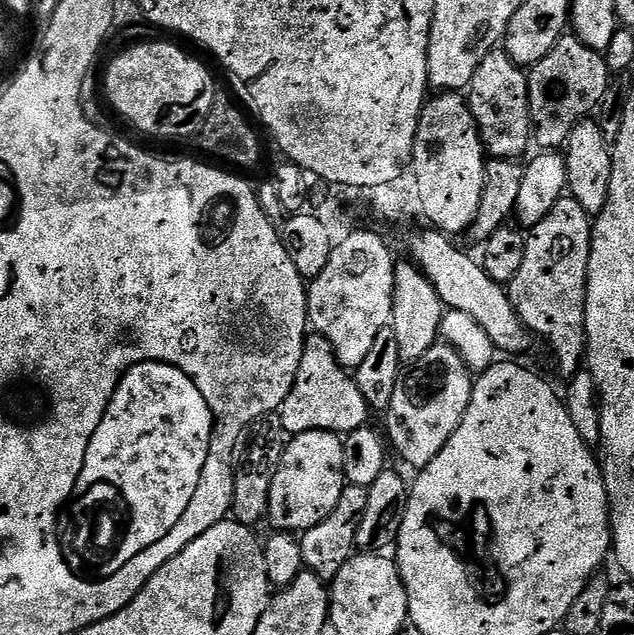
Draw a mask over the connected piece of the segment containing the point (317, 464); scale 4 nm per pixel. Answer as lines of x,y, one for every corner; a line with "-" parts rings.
310,432
296,433
285,447
281,455
281,461
276,474
271,482
271,494
269,495
268,523
273,523
274,529
290,534
306,532
311,526
323,522
331,510
335,510
335,502
339,502
339,494
343,494
346,479
344,474
344,439
336,432

